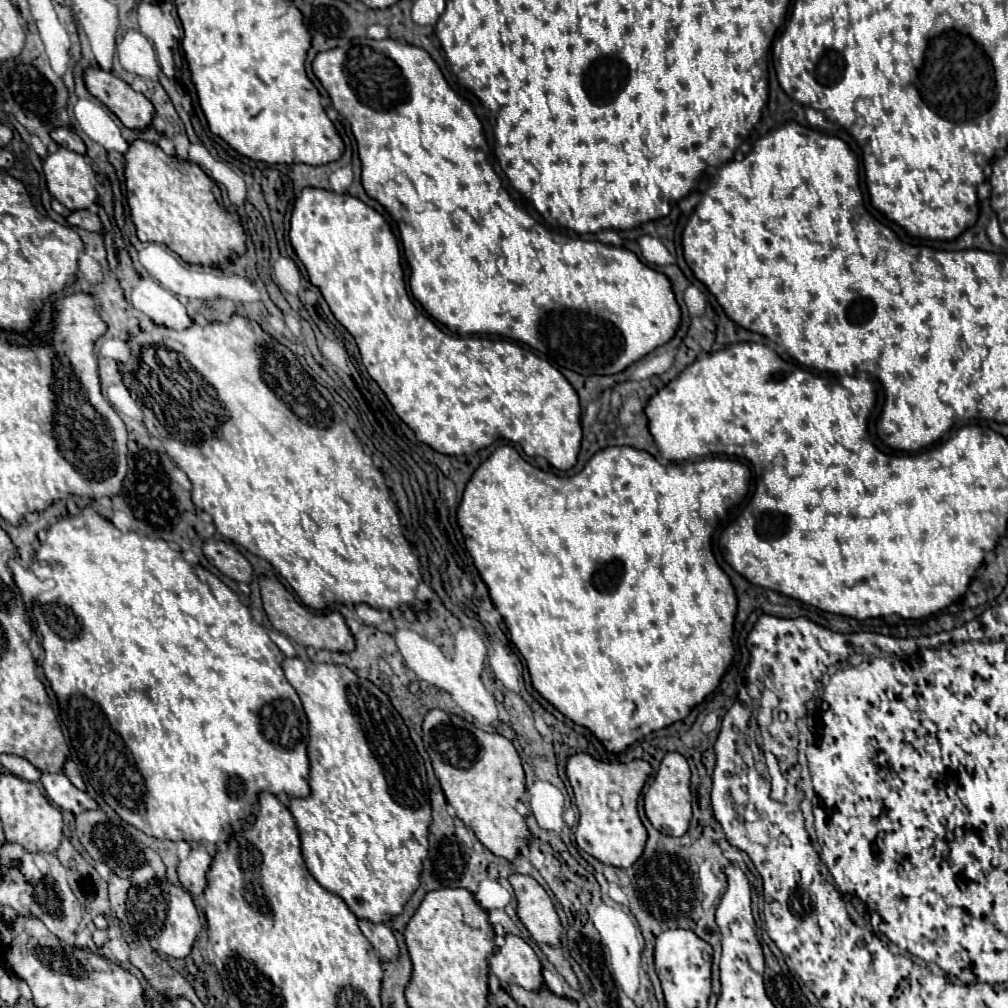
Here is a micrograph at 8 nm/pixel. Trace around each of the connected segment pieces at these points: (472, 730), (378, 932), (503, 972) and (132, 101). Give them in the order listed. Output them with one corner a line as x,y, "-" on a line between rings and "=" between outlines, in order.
430,710
422,726
422,740
432,758
436,778
442,784
446,800
454,806
456,816
474,830
476,838
496,856
514,860
520,848
530,842
526,818
516,812
516,804
524,794
522,760
508,738
476,728
464,718
=
360,920
360,930
368,938
368,942
378,950
382,962
392,962
398,958
398,942
390,930
390,926
384,924
372,924
368,920
=
506,934
504,946
496,950
496,954
490,958
490,972
498,978
500,986
522,986
524,990
540,990
544,986
542,980
542,964
536,956
536,952
518,936
=
88,68
84,70
84,80
88,92
108,106
126,128
146,130
152,124
156,116
152,102
144,94
134,92
130,84
118,76
100,68

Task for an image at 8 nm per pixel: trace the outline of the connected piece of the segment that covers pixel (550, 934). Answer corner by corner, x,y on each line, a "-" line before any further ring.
512,874
510,884
518,900
518,918
532,938
548,946
560,946
562,924
548,892
532,876
524,874

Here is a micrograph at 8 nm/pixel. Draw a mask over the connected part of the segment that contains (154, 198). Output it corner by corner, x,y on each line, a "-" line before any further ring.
134,140
124,154
132,222
142,242
162,242
190,264
218,268
246,252
246,232
236,212
226,212
222,190
192,162
168,156
160,146

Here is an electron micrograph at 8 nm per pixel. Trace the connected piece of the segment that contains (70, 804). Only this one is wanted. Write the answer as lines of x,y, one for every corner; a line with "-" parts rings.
42,774
40,780
46,788
48,798
62,810
80,814
80,812
98,808
98,804
86,792
78,790
64,774

